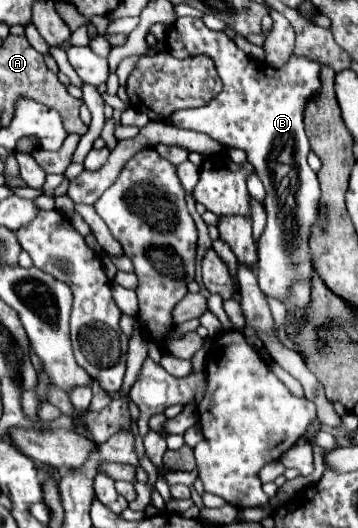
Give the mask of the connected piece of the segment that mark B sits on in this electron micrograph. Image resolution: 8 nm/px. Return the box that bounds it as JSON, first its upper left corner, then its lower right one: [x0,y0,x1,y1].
[167,18,321,334]

